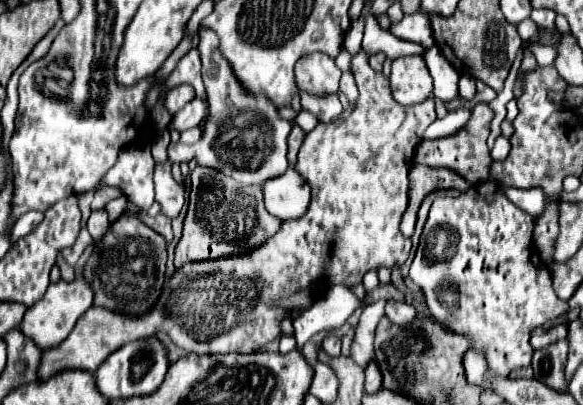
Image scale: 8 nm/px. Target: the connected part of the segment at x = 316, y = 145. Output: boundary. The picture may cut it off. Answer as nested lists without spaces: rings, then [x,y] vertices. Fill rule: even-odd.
[[[360,50],[350,64],[350,72],[358,86],[358,100],[352,114],[342,122],[318,124],[312,132],[306,134],[306,140],[300,148],[296,170],[308,180],[312,186],[312,202],[306,216],[298,220],[282,222],[280,232],[268,240],[262,248],[252,252],[250,256],[234,256],[222,260],[208,262],[192,262],[182,270],[176,270],[162,290],[158,304],[140,318],[128,318],[122,314],[108,312],[106,308],[88,308],[72,334],[58,346],[42,352],[42,360],[38,366],[38,380],[48,380],[50,376],[68,370],[88,370],[96,372],[102,360],[110,356],[110,352],[118,350],[126,342],[134,342],[138,338],[152,336],[160,330],[168,332],[170,340],[194,354],[228,354],[228,352],[256,352],[266,342],[280,336],[280,320],[288,316],[280,308],[272,308],[270,302],[282,296],[290,296],[300,288],[308,288],[312,296],[318,294],[326,284],[344,284],[348,288],[362,282],[368,270],[378,270],[384,266],[384,260],[390,260],[390,266],[400,266],[398,260],[408,258],[412,240],[402,236],[400,220],[402,212],[408,204],[408,172],[412,168],[414,150],[420,144],[420,136],[424,130],[436,120],[434,98],[428,98],[416,106],[400,106],[394,102],[388,86],[388,78],[380,72],[374,72],[368,64],[368,54]]]

